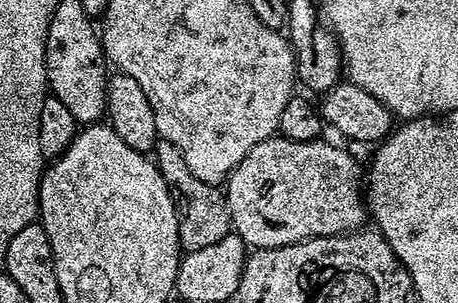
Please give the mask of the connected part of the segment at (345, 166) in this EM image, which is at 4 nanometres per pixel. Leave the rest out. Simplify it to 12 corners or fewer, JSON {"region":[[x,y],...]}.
{"region":[[272,136],[225,183],[232,231],[268,250],[368,217],[349,151]]}

